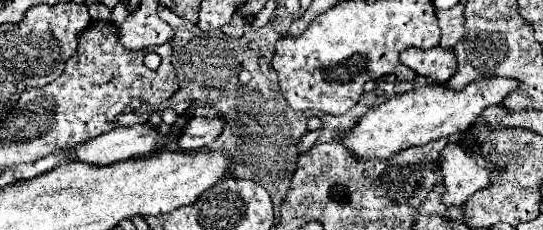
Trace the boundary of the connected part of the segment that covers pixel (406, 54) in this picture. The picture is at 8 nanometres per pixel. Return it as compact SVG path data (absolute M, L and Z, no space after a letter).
M441 47L435 49L407 49L401 53L401 63L415 71L415 75L427 77L433 83L445 83L455 73L455 55Z

